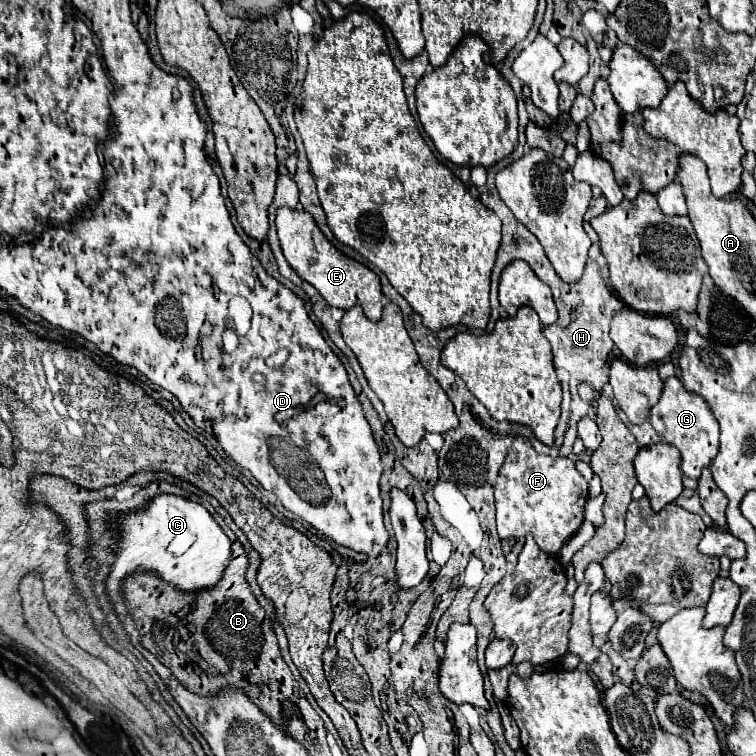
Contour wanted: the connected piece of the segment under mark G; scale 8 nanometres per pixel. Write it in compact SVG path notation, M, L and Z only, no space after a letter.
M672 376L664 382L662 396L656 406L650 410L650 422L654 430L662 436L664 442L676 446L682 454L682 472L688 478L698 480L702 474L702 468L708 468L712 464L712 458L718 454L718 422L714 420L712 412L708 410L708 404L692 392L684 390L684 384L678 380L678 376Z

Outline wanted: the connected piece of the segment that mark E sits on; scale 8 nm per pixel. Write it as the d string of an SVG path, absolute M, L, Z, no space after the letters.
M280 208L276 214L276 230L278 230L280 244L282 244L282 252L284 252L286 260L290 262L290 266L296 270L296 274L302 280L310 282L330 306L336 306L342 310L348 310L352 306L362 306L364 314L372 322L380 320L380 314L382 314L380 278L364 264L360 264L360 262L344 256L340 250L336 250L328 242L328 238L320 232L320 228L316 226L314 218L308 212Z

